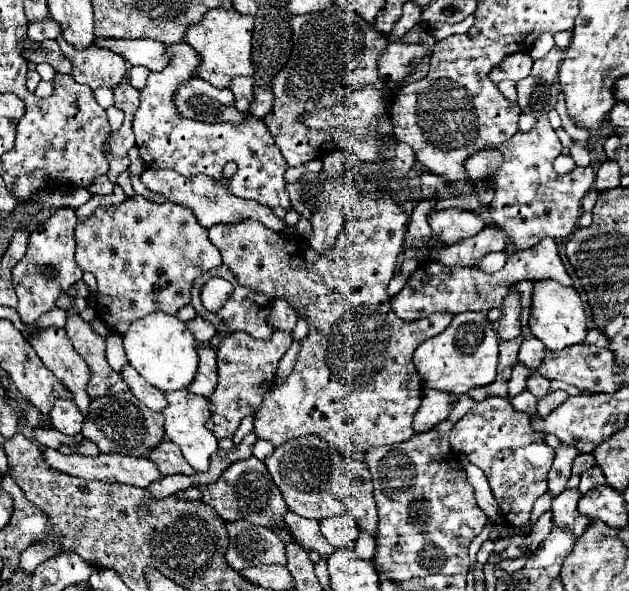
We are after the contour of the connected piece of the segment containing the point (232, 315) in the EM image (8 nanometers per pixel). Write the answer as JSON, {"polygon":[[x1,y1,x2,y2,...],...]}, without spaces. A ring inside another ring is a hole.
{"polygon":[[224,265,212,269,210,273,200,275,200,277,194,281,194,285,192,285,192,301,190,301,190,305,196,309,198,315,202,315,204,319,208,319,208,321,210,321,218,331,222,331,222,333,244,331,244,333,248,333,248,335,252,335,252,337,256,337,256,339,268,339,268,337,272,335,272,331,274,331,274,329,268,325,268,321,266,321,268,315,270,315,270,311,272,311,272,305,266,305,266,297,264,297,262,293,252,293,250,289,244,289,242,285,238,285,238,281,232,279,230,269,226,269],[212,277,222,277,222,279,230,281,232,287,234,287,234,291,230,293,226,305,222,305,222,307,220,307,218,311,214,311,214,313,206,311,204,305,200,303,200,287,204,285,204,281,208,281,208,279,212,279]]}

